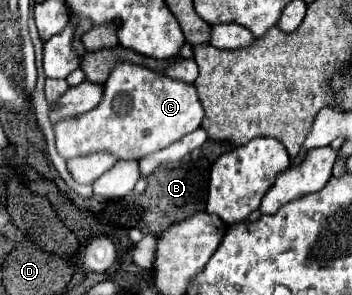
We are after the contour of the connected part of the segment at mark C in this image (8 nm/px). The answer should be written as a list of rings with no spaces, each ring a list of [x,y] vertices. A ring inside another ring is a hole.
[[[118,62],[104,88],[104,98],[96,110],[62,118],[54,124],[56,148],[64,158],[92,154],[96,150],[112,150],[120,160],[140,160],[170,146],[202,124],[204,110],[196,88],[160,72],[152,72],[146,66]]]

